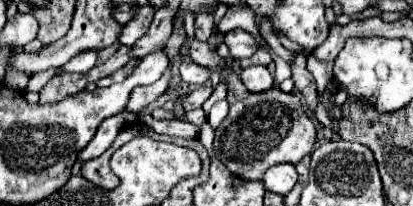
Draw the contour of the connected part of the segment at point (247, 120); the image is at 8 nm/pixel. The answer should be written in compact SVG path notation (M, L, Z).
M191 39L191 53L189 59L197 65L205 65L209 69L219 71L219 75L225 79L227 83L227 101L229 101L229 115L225 117L225 121L221 121L221 125L215 129L215 141L213 141L213 149L217 153L217 159L237 177L245 177L247 181L257 181L263 177L263 173L279 163L299 163L305 155L311 153L315 139L317 139L317 131L313 121L305 115L303 105L301 105L301 97L295 93L283 93L279 87L271 87L265 93L253 95L249 93L243 83L239 81L237 73L229 71L229 63L225 63L219 55L217 49L213 49L209 43L201 43L197 39Z

